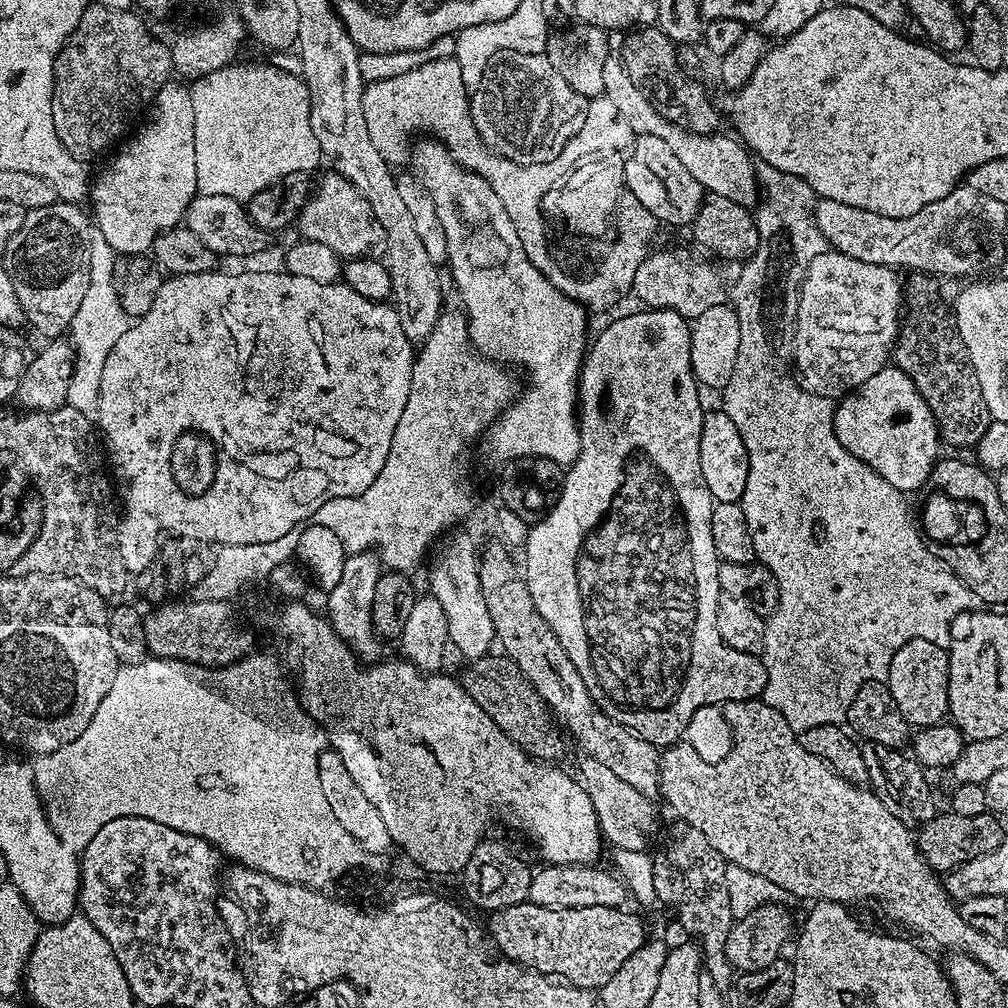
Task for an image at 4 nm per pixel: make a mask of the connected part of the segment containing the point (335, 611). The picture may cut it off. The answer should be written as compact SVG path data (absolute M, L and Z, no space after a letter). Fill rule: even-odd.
M375 551L353 552L345 555L342 566L342 578L334 587L327 589L328 609L326 615L332 623L334 634L342 638L342 642L348 644L349 650L353 652L357 660L365 665L377 663L381 659L380 644L381 637L377 636L372 621L374 610L374 589L378 586L378 578L382 575L380 557Z

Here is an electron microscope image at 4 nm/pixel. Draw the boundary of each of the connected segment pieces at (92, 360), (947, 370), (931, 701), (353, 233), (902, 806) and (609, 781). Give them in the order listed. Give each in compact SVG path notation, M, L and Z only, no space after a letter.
M99 230L93 231L90 238L90 286L86 286L86 294L78 306L78 314L74 314L70 329L70 343L76 349L76 369L70 382L67 402L67 407L78 410L78 414L86 414L86 418L93 422L100 418L98 400L106 354L114 350L118 338L122 338L122 334L126 334L130 327L130 318L118 302L118 290L114 290L114 266L117 259L118 254L110 242L106 242Z
M912 274L906 280L906 311L900 321L900 332L896 336L896 347L892 350L891 359L895 367L901 368L912 379L918 394L930 406L940 429L940 439L945 445L953 444L956 448L975 449L976 443L986 434L993 419L990 410L986 410L986 398L982 398L982 386L978 386L978 374L974 374L974 366L970 354L966 350L966 342L962 342L962 334L956 325L955 311L936 293L937 281L928 274Z
M914 638L906 642L898 654L894 654L886 681L894 702L898 702L898 710L902 710L909 725L916 730L945 723L949 682L950 666L946 649L934 642L926 642L926 638Z
M328 170L321 180L315 181L314 191L304 203L294 228L300 231L303 239L322 242L322 246L330 246L330 250L341 258L374 260L386 253L386 230L382 230L382 222L374 218L370 202L335 170Z
M869 740L863 741L860 749L862 762L866 762L867 783L882 802L882 806L886 806L890 814L894 814L894 818L909 826L919 826L938 815L936 800L932 797L932 784L928 781L929 773L919 760L911 755L903 756L905 753L899 748L882 746Z
M575 749L574 762L576 777L586 790L591 805L594 806L596 820L599 822L601 835L614 846L613 849L622 852L639 854L640 851L651 847L652 838L660 830L655 803L648 800L644 794L639 794L634 786L627 785L622 778L609 770L602 762L592 758L585 751Z

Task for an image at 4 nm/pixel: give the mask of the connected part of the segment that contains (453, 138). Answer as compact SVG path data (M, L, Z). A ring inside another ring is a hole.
M455 58L426 62L422 67L401 76L369 83L364 89L362 110L366 114L366 130L370 130L370 142L374 142L378 154L387 157L390 151L398 151L407 142L408 135L421 128L424 134L443 144L460 167L486 178L513 219L535 219L538 206L544 206L544 212L548 212L548 216L556 216L556 220L564 224L564 236L560 236L560 240L564 240L564 244L560 244L560 248L564 248L564 264L572 264L574 250L581 248L588 247L593 254L599 256L598 280L588 283L584 292L575 292L580 303L595 306L594 304L604 304L607 300L618 299L620 292L631 293L634 270L638 270L646 255L643 242L636 240L636 216L632 212L624 212L617 218L616 228L620 231L617 240L611 226L604 224L604 220L615 214L620 199L625 199L626 196L623 163L617 162L613 168L600 168L581 184L573 182L570 191L560 196L561 187L573 181L572 168L578 161L602 154L606 149L616 152L631 147L634 133L622 114L618 113L614 103L604 97L589 101L588 108L586 106L583 111L580 127L575 136L561 148L559 156L542 164L520 164L507 160L505 156L500 156L485 146L476 123L472 121L470 100L461 91L462 86L462 75ZM548 186L552 186L556 198L560 200L552 200L552 196L548 196ZM584 211L588 211L588 217L580 216Z

